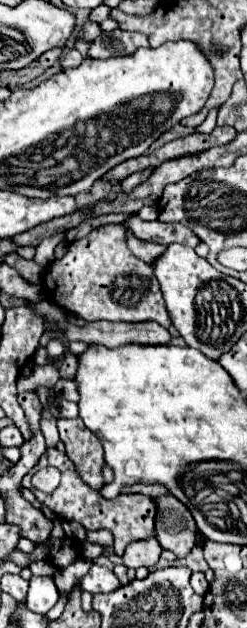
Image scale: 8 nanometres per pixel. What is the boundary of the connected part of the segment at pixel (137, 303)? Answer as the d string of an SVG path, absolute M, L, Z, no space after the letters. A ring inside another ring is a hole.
M117 224L99 226L91 230L85 238L71 242L65 256L47 266L41 288L47 300L67 312L81 316L87 322L153 320L165 328L171 326L153 268L143 260L137 260L137 256L129 252L125 242L125 230L117 228Z

